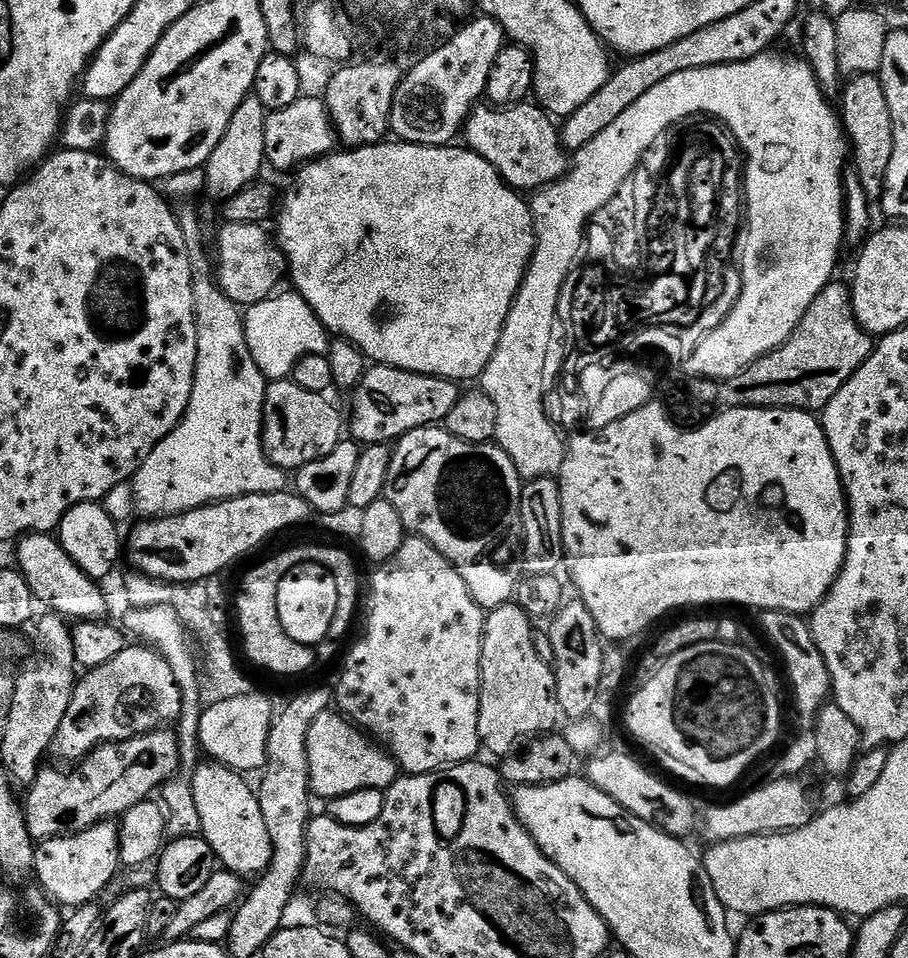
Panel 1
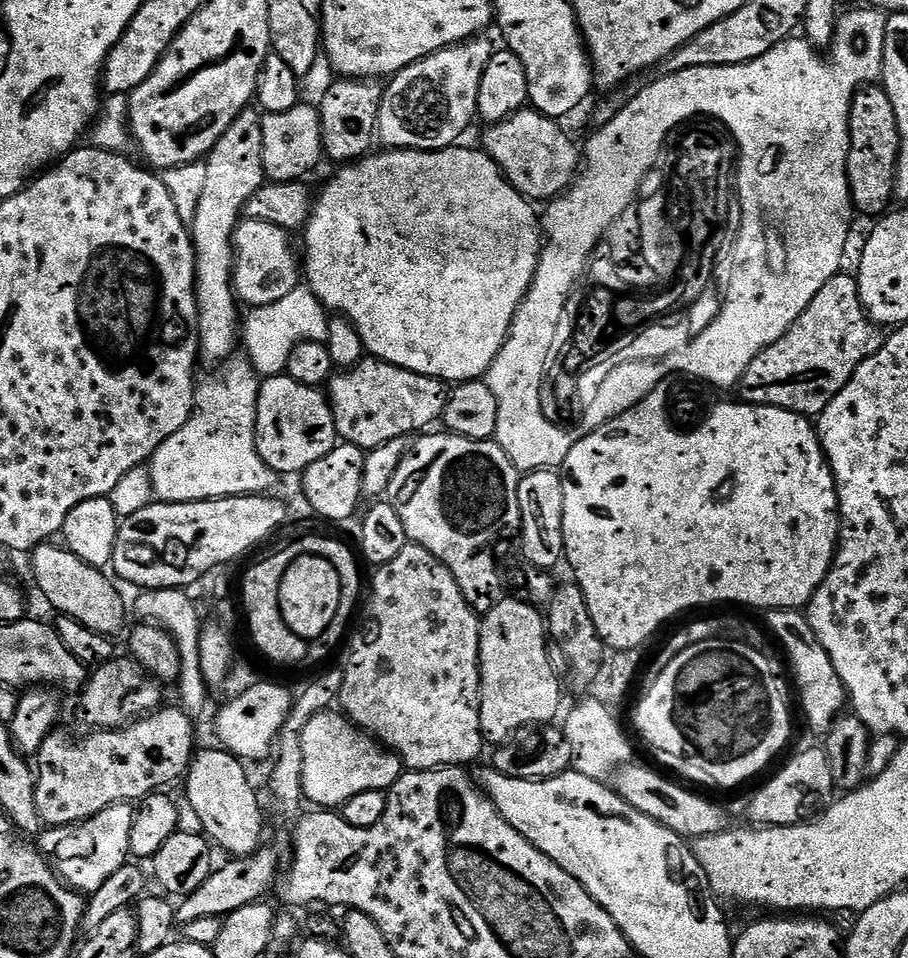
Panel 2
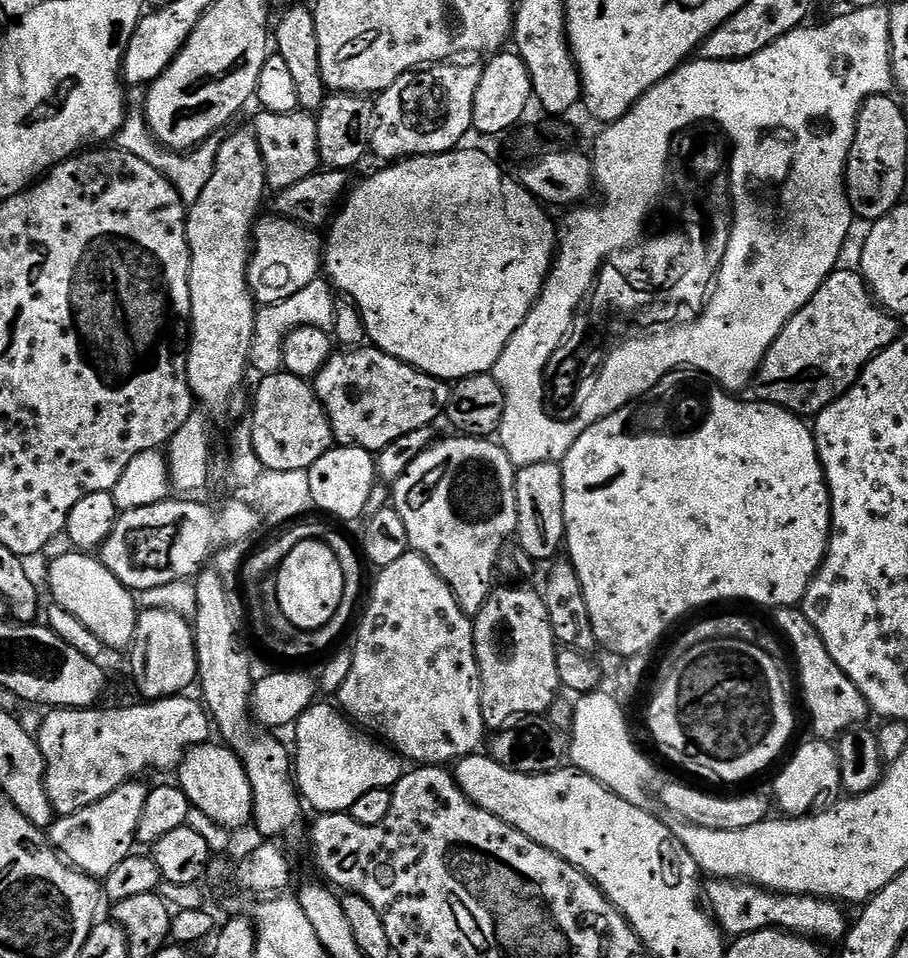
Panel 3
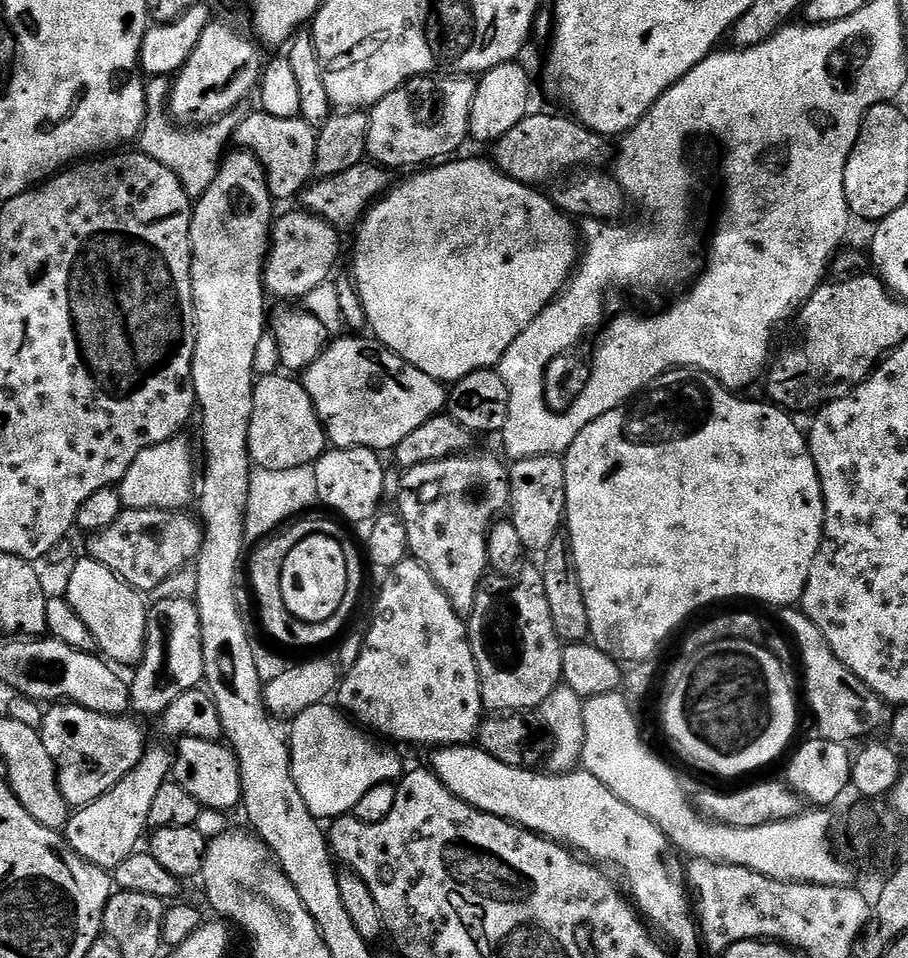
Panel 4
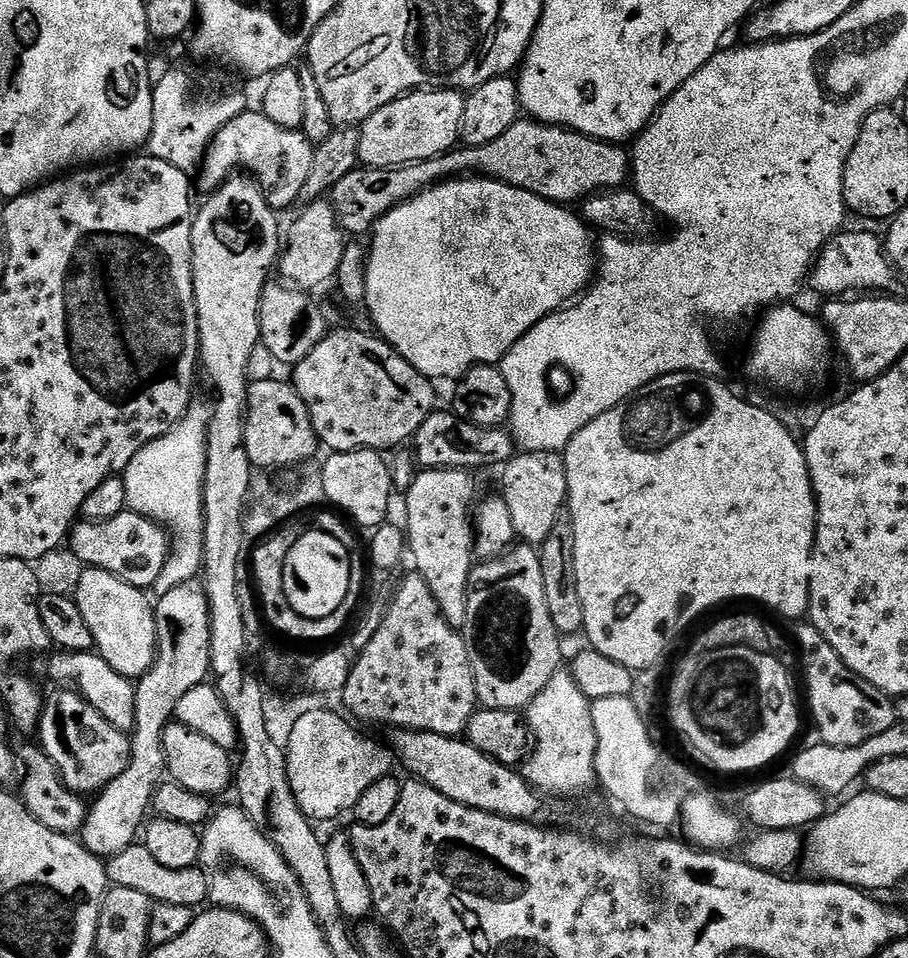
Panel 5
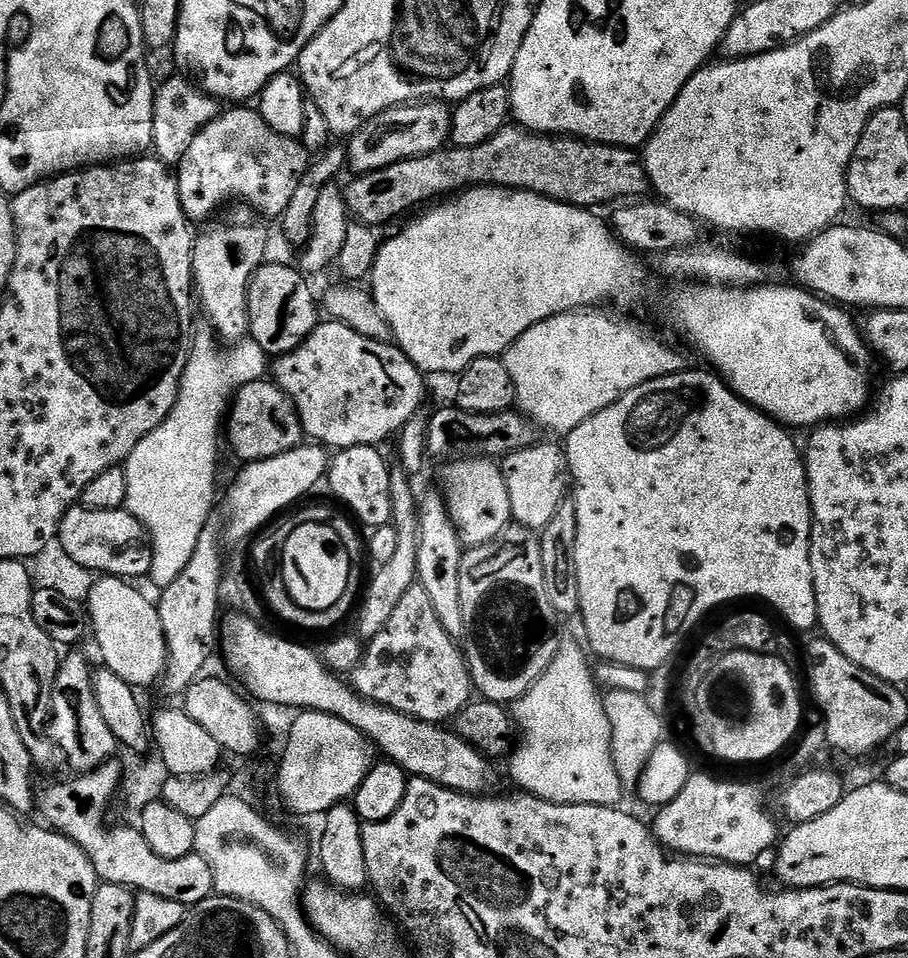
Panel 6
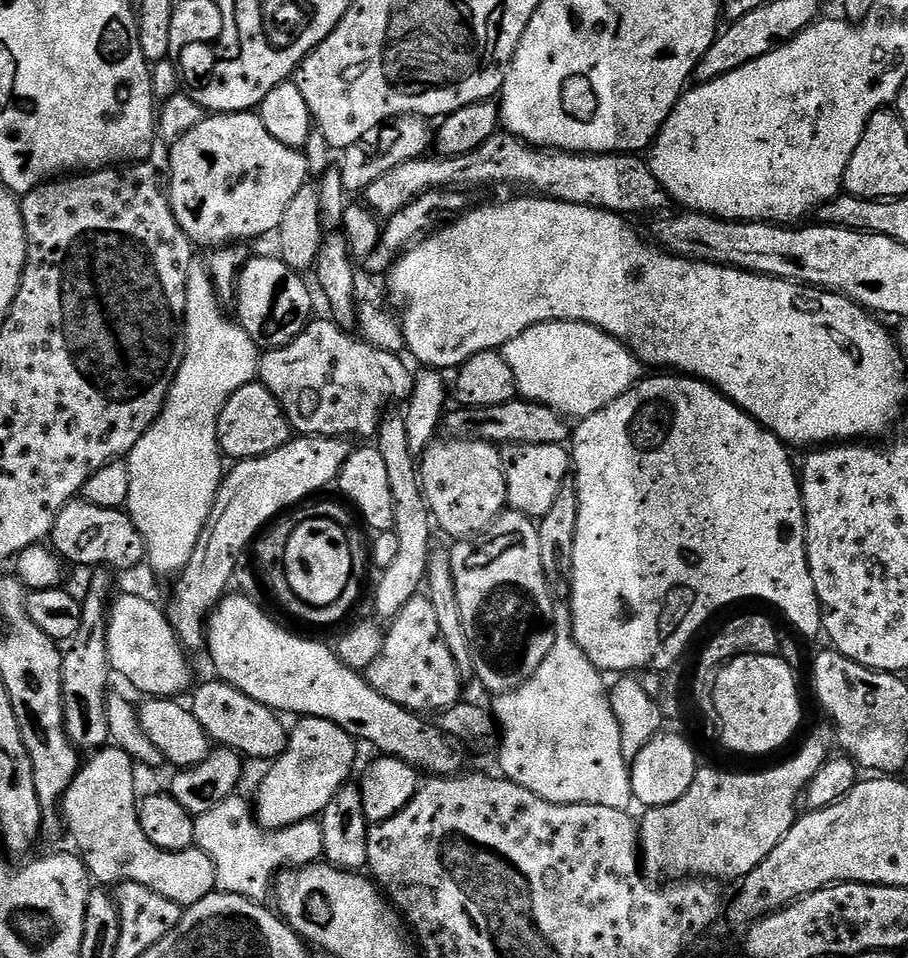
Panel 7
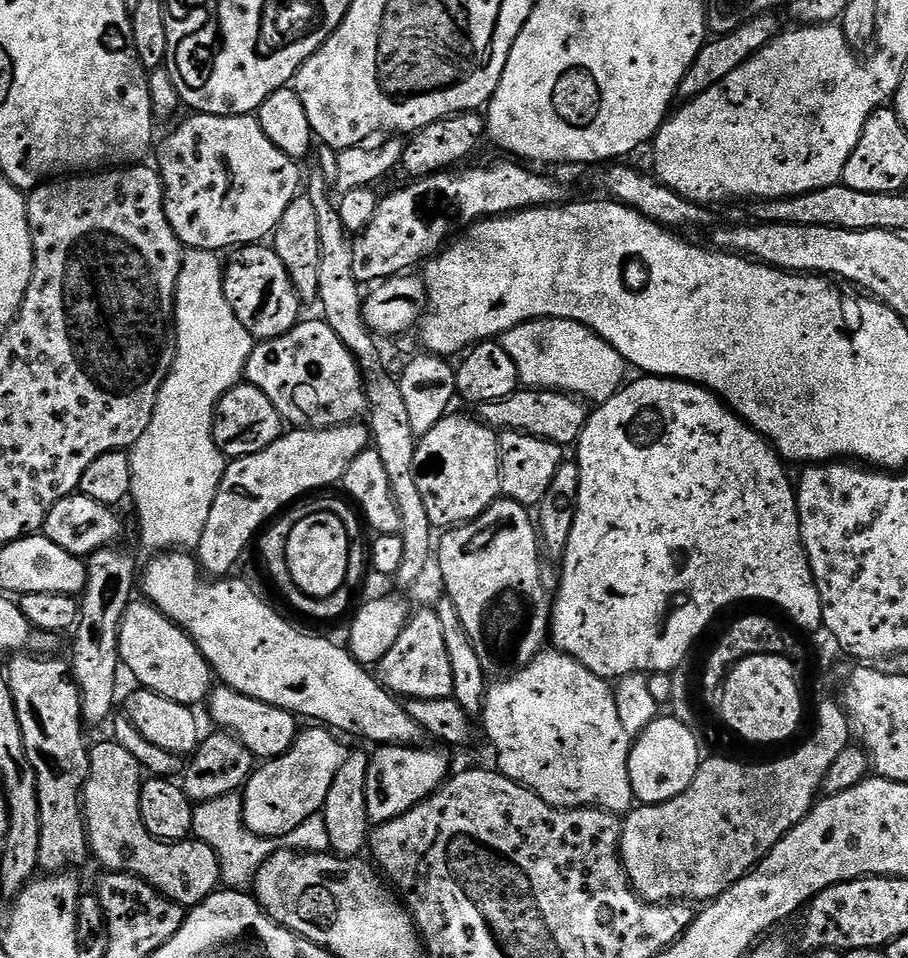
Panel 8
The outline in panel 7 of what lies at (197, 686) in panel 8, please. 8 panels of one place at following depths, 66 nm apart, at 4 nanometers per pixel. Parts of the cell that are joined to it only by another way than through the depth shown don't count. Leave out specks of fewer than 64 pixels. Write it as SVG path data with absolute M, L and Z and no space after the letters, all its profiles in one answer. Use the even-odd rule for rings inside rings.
M144 596L115 597L108 613L108 663L113 673L125 676L138 691L145 692L145 697L180 698L193 687L188 659L189 653L176 639L161 605L151 604Z

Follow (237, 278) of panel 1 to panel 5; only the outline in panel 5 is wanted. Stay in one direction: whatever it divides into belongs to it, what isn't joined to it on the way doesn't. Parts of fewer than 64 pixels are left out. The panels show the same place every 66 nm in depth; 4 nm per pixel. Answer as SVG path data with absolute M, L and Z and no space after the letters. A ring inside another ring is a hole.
M329 199L309 201L300 216L286 232L286 243L278 260L278 272L287 283L303 291L313 291L327 281L333 281L347 246L346 234Z

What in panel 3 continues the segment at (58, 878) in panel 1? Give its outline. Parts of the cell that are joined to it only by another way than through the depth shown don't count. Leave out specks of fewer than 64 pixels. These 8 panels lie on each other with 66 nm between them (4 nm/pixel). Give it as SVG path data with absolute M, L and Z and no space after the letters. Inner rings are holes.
M129 782L118 786L118 790L114 790L106 798L86 806L80 812L53 819L51 828L46 832L52 847L80 872L93 878L108 876L122 861L133 855L132 844L137 843L138 818L142 818L142 806L146 806L146 798L150 791L149 785L140 783L144 782Z

